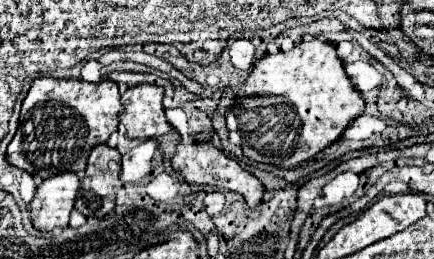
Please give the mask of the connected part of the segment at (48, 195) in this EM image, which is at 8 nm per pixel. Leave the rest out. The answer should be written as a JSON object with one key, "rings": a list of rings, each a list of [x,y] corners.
{"rings":[[[73,172],[57,174],[37,188],[33,202],[29,204],[29,218],[41,232],[53,228],[67,228],[69,212],[73,210],[79,192],[79,178]]]}

